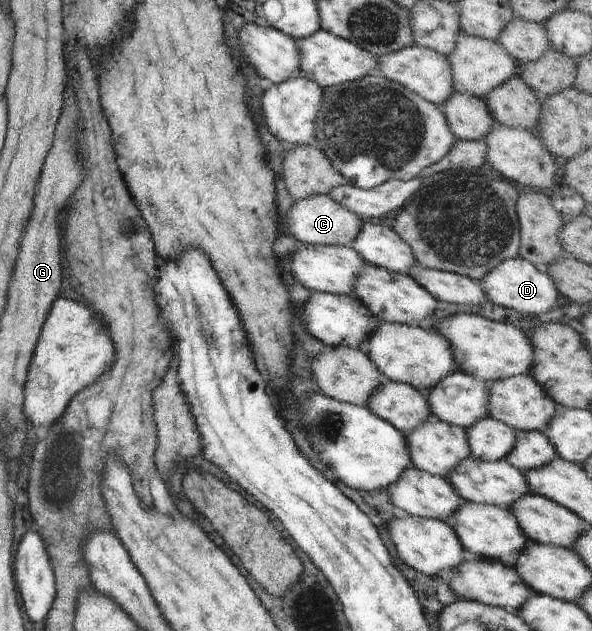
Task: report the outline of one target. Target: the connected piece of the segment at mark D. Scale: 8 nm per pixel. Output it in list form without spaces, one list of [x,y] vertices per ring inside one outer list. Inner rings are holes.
[[[520,257],[506,259],[497,264],[492,271],[484,276],[480,284],[487,300],[500,306],[506,306],[506,308],[512,308],[520,314],[527,313],[532,316],[542,314],[551,308],[562,306],[563,302],[555,284],[546,272],[540,272],[534,268],[533,264]]]

